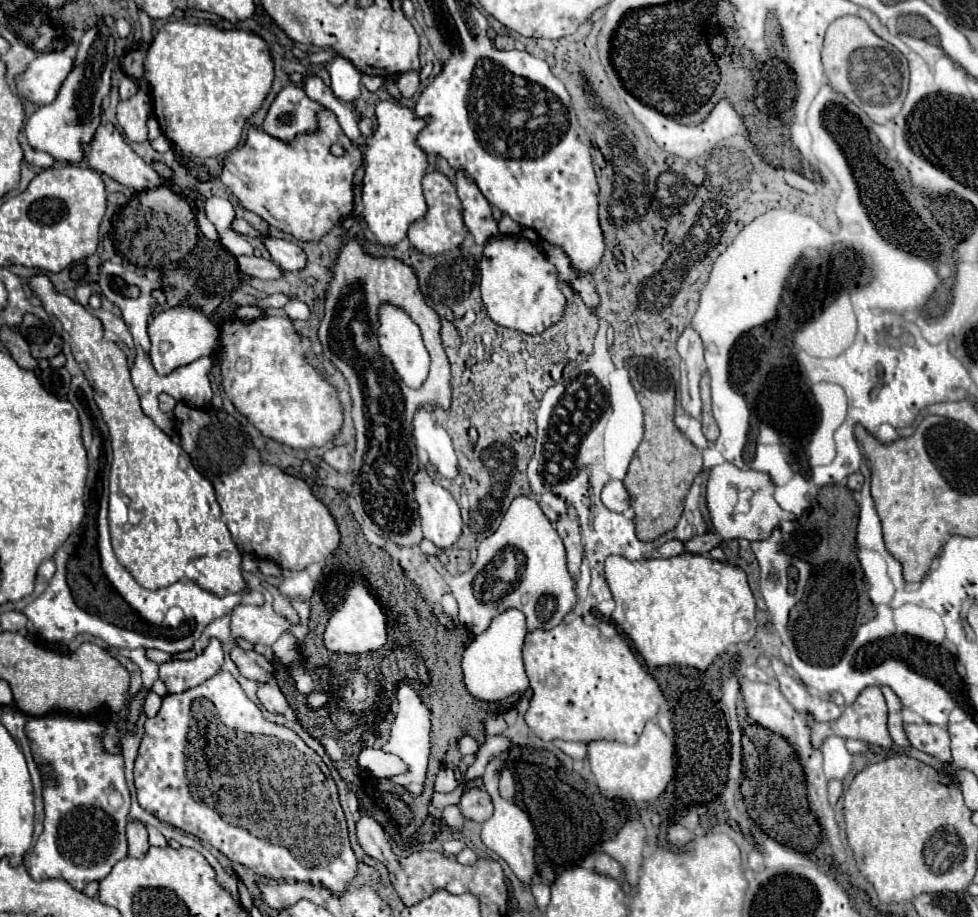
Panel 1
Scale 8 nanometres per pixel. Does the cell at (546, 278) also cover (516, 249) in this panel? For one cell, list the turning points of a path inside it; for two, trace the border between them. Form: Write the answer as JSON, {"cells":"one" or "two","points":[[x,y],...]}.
{"cells":"one","points":[[526,269]]}

